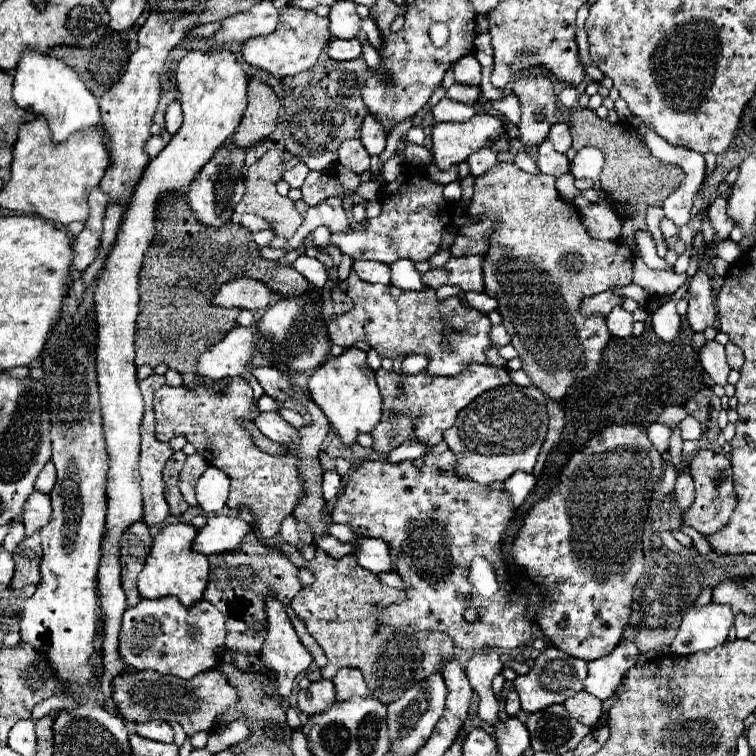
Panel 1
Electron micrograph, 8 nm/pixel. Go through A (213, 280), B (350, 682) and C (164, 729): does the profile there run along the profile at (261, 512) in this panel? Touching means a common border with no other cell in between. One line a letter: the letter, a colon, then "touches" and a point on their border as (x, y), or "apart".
A: touches (207, 387)
B: apart
C: apart

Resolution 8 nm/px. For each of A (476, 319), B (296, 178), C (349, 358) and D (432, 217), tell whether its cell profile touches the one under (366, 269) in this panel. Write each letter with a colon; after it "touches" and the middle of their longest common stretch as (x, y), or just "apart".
A: touches (368, 282)
B: apart
C: apart
D: touches (373, 260)

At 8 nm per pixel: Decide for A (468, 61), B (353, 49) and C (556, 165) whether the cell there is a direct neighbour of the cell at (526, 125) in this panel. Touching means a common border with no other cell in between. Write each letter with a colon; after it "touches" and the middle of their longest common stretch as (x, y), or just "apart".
A: apart
B: apart
C: touches (541, 142)

